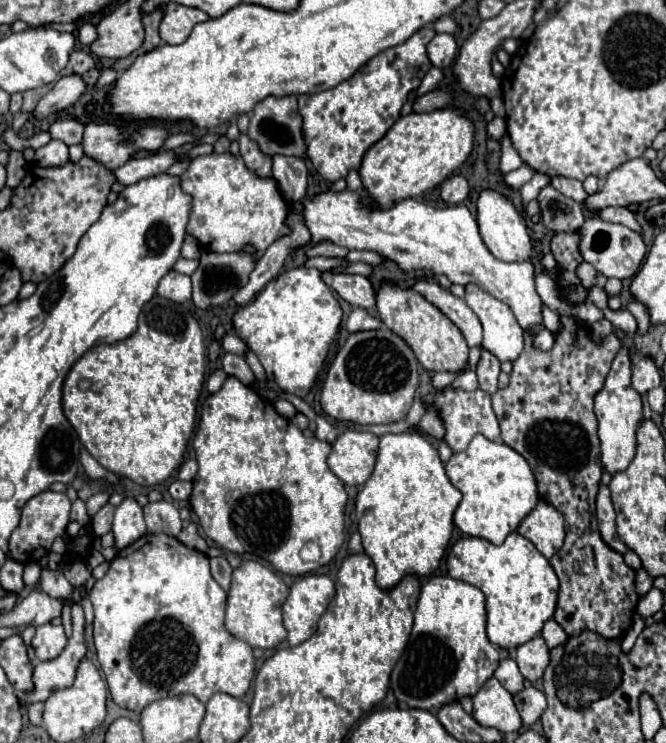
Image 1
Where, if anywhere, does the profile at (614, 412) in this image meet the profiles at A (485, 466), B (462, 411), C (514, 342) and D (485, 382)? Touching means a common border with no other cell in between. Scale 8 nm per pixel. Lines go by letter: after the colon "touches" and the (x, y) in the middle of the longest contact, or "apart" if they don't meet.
A: apart
B: apart
C: apart
D: apart

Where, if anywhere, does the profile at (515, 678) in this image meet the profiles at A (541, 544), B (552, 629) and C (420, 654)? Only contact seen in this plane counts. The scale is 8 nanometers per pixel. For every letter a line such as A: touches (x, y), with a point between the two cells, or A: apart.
A: apart
B: apart
C: touches (497, 667)

